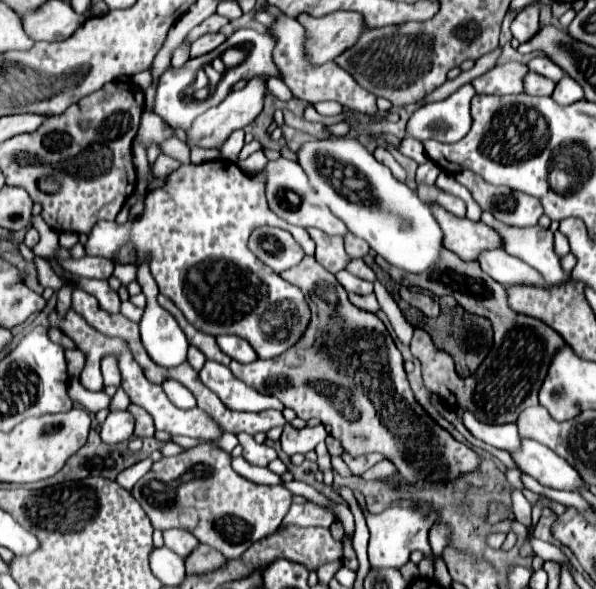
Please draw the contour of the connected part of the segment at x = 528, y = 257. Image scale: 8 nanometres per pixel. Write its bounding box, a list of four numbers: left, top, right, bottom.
[482,213,570,285]

